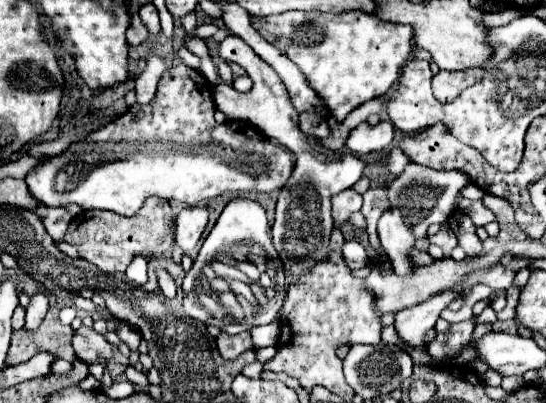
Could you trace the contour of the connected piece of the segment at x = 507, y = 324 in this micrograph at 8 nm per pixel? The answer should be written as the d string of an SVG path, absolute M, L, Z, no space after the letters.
M514 319L510 321L497 321L492 324L492 329L494 332L504 332L510 333L510 335L516 335L518 333L518 323Z

